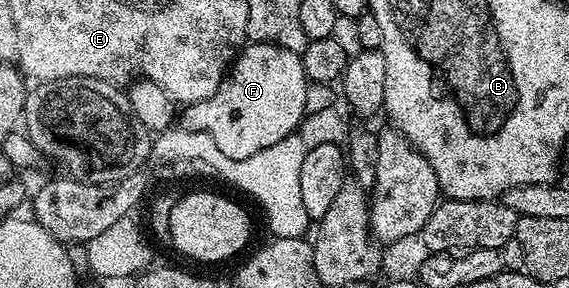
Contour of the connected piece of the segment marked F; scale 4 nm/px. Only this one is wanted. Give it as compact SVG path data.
M252 42L237 53L230 69L220 80L220 87L212 98L185 105L180 114L179 129L190 130L197 135L208 134L207 141L215 146L222 156L237 162L278 144L286 136L297 133L300 123L305 118L306 90L309 84L304 75L304 59L299 53L287 50L287 45L274 42Z

